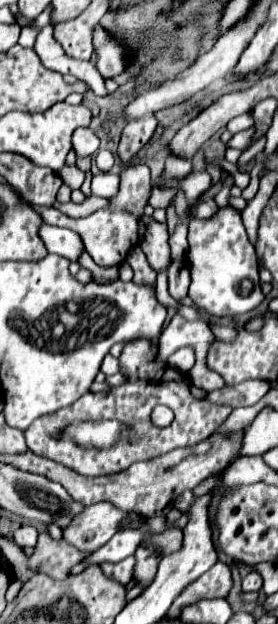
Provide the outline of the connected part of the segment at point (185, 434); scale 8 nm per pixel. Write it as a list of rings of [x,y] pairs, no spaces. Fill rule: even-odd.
[[[137,341],[137,343],[129,343],[121,357],[119,357],[119,367],[121,373],[125,375],[125,385],[117,386],[107,392],[88,392],[78,399],[73,405],[67,409],[59,409],[59,413],[49,413],[47,417],[39,417],[35,419],[35,423],[29,425],[29,429],[25,431],[25,439],[27,439],[27,447],[35,453],[35,455],[43,455],[47,459],[55,459],[57,463],[81,473],[81,475],[113,475],[119,471],[129,469],[133,463],[137,461],[149,461],[153,457],[159,457],[163,453],[169,453],[177,447],[193,447],[199,441],[205,441],[231,413],[231,407],[225,405],[211,405],[209,401],[199,401],[191,395],[191,381],[187,379],[187,375],[183,375],[181,371],[171,369],[169,365],[159,365],[159,361],[155,361],[155,343],[149,341]],[[155,405],[167,405],[173,413],[175,419],[169,427],[155,427],[149,419],[151,411]],[[99,419],[115,419],[125,423],[131,429],[131,437],[123,437],[123,441],[117,441],[111,449],[83,449],[79,445],[75,445],[75,441],[63,441],[63,437],[51,437],[49,433],[61,433],[67,425],[73,425],[75,421],[99,421]]]

